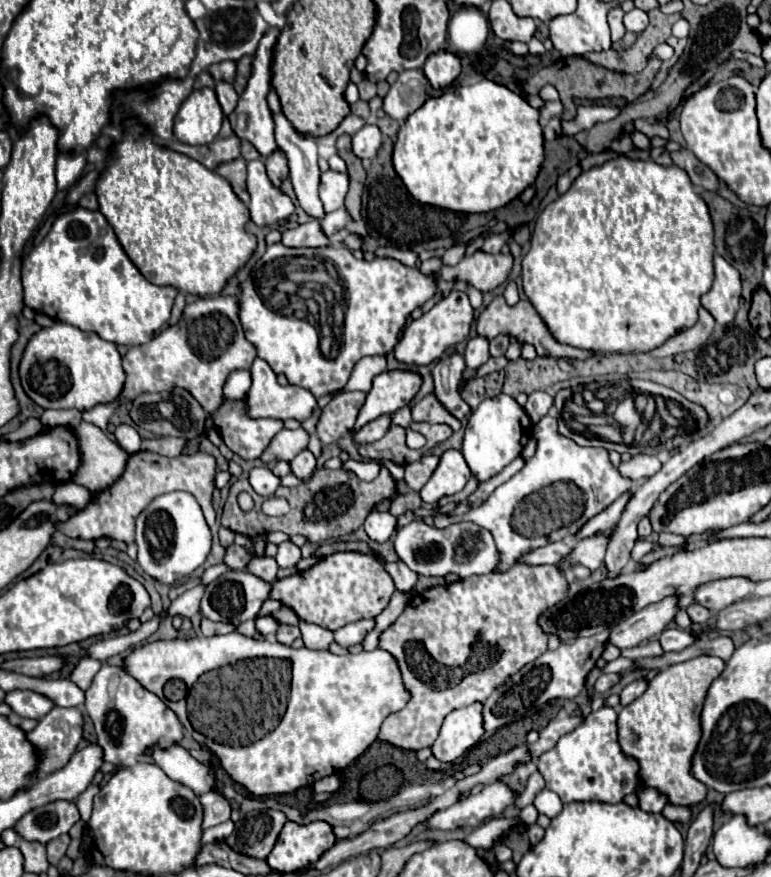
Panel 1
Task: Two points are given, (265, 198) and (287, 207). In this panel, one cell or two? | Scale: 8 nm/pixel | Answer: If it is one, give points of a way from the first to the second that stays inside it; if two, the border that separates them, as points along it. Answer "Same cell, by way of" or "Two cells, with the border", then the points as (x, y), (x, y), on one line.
Same cell, by way of (278, 203)

